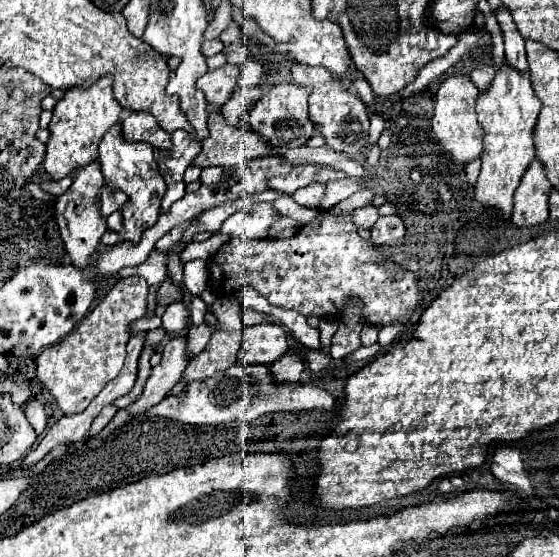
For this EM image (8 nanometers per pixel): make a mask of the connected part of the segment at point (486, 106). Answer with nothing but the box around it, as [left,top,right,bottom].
[475,64,541,220]

